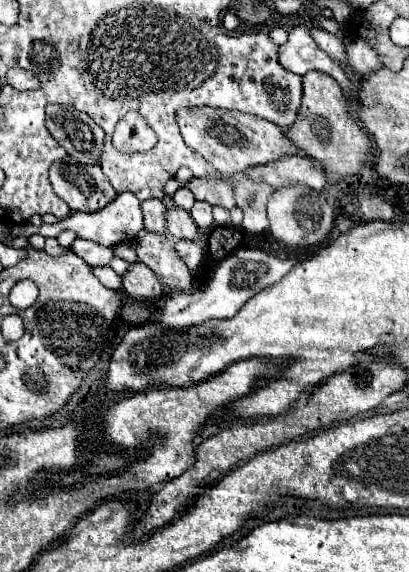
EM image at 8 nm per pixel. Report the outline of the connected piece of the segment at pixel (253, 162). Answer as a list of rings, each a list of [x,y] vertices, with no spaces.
[[[181,108],[177,114],[177,124],[185,138],[185,144],[197,150],[209,164],[219,172],[233,174],[245,170],[247,166],[261,166],[289,156],[305,156],[299,146],[295,146],[285,132],[267,120],[261,120],[253,114],[217,110],[217,108]]]

